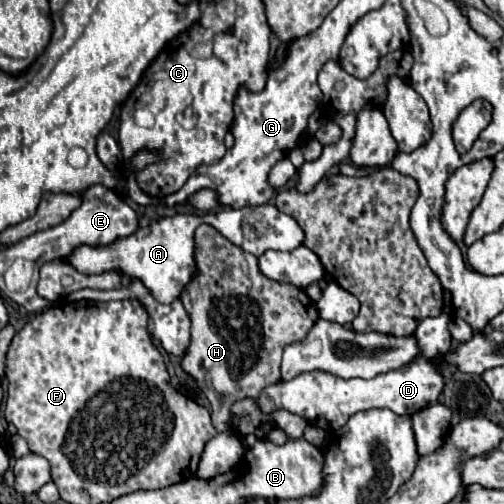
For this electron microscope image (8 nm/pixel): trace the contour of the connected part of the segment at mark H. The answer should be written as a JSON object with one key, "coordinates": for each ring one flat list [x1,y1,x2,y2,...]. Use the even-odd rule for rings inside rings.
{"coordinates":[[203,224,195,230,195,276,181,292,181,302,191,318,191,344,183,356,181,368,195,380,197,388,211,402,211,418,217,432,227,432,229,408,247,396,259,396,267,386,279,382,279,360,287,344,295,344,307,336,319,318,315,302,301,288,287,288,267,280,257,266,257,258,231,244,215,228]]}

